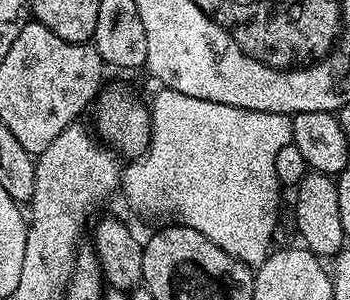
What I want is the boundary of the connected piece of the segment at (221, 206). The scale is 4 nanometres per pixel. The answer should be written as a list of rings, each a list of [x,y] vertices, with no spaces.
[[[163,87],[159,89],[159,92],[151,99],[151,115],[149,111],[149,135],[151,131],[151,144],[146,144],[145,154],[131,162],[128,162],[121,171],[121,192],[127,198],[127,203],[136,211],[139,215],[159,215],[162,211],[172,211],[176,215],[178,222],[184,227],[192,227],[197,229],[197,233],[205,233],[205,237],[209,237],[209,241],[213,241],[213,245],[221,245],[221,249],[225,249],[225,253],[229,253],[233,257],[237,257],[242,263],[248,263],[252,269],[257,269],[267,259],[267,256],[271,254],[273,250],[273,244],[271,244],[271,238],[275,235],[275,226],[279,223],[279,191],[281,192],[281,185],[277,181],[277,153],[281,149],[285,149],[285,145],[291,142],[291,119],[286,115],[278,115],[277,113],[261,113],[260,111],[254,111],[253,109],[237,109],[233,105],[221,105],[220,103],[214,103],[208,99],[198,99],[197,97],[189,97],[185,93],[177,93],[173,87]]]

